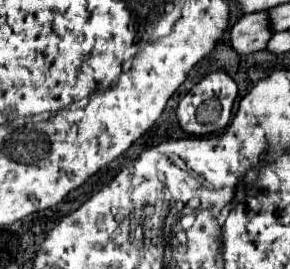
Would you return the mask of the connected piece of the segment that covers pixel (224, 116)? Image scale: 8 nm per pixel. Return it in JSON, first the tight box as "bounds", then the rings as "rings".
{"bounds":[177,72,237,136],"rings":[[[211,72],[211,74],[207,74],[179,102],[177,118],[179,118],[181,128],[185,132],[189,132],[189,134],[195,134],[195,136],[221,132],[223,128],[227,128],[227,124],[231,120],[231,108],[233,108],[235,98],[237,98],[237,84],[235,84],[235,80],[229,74],[225,74],[225,72]]]}

